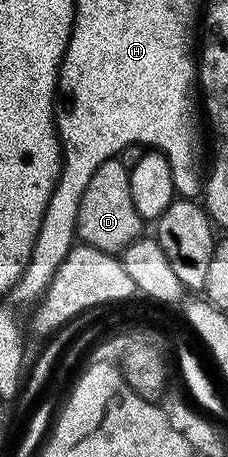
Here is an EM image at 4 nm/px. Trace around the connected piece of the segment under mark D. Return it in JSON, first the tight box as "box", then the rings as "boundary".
{"box":[76,158,142,254],"boundary":[[[113,158],[102,162],[102,166],[94,170],[94,178],[90,178],[86,194],[82,194],[76,219],[76,234],[83,243],[113,254],[123,253],[125,248],[142,236],[142,221],[138,210],[134,210],[134,198],[130,198],[130,168],[122,161],[123,159]]]}

